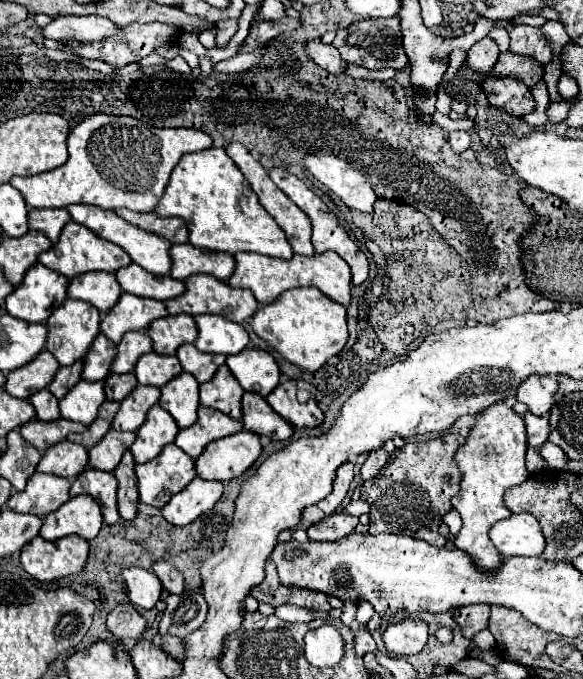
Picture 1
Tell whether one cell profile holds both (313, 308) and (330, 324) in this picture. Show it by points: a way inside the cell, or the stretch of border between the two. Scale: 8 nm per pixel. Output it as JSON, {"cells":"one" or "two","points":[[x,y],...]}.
{"cells":"one","points":[[326,318]]}

